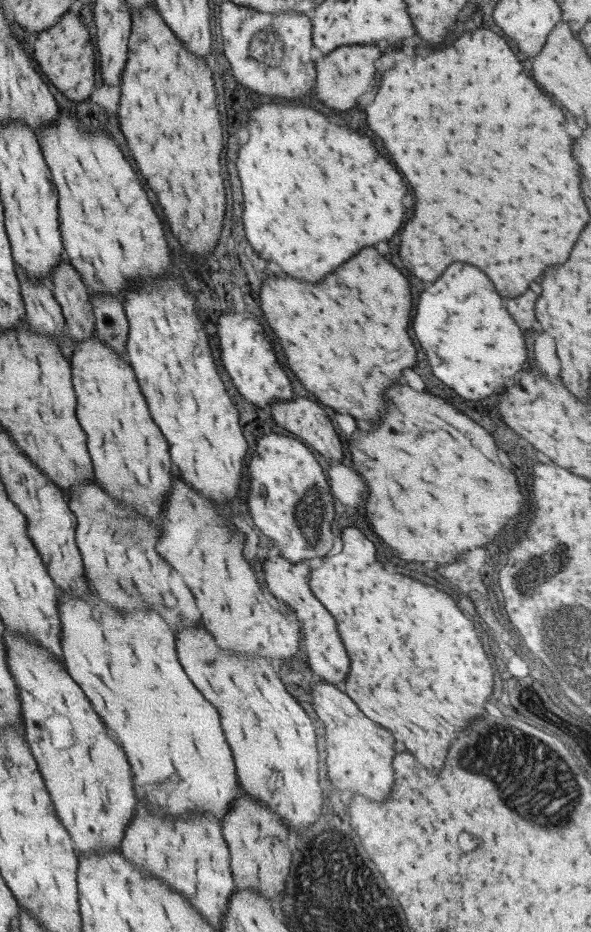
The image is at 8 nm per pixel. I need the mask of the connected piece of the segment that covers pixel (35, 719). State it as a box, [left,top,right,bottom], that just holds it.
[3,628,138,854]

